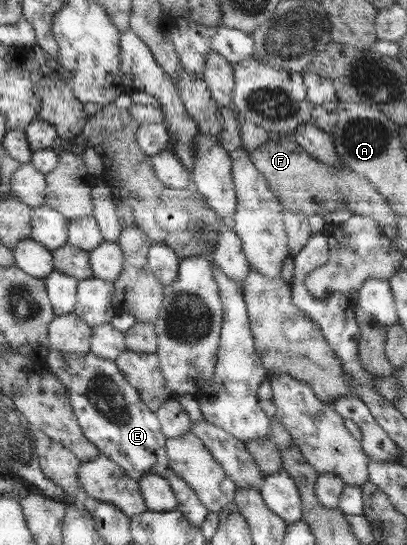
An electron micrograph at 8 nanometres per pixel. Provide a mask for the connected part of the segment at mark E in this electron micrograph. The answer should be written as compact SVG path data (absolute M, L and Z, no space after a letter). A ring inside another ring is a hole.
M54 349L46 354L45 363L49 365L49 369L66 387L70 404L80 425L80 430L101 451L101 454L123 468L126 474L134 480L138 481L139 478L147 474L164 477L169 482L177 498L176 510L185 515L193 525L200 527L210 511L201 503L195 491L173 471L165 449L166 437L161 431L157 414L145 405L137 389L126 380L117 364L114 361L99 357L91 351L87 353L63 353L61 351L57 352Z

